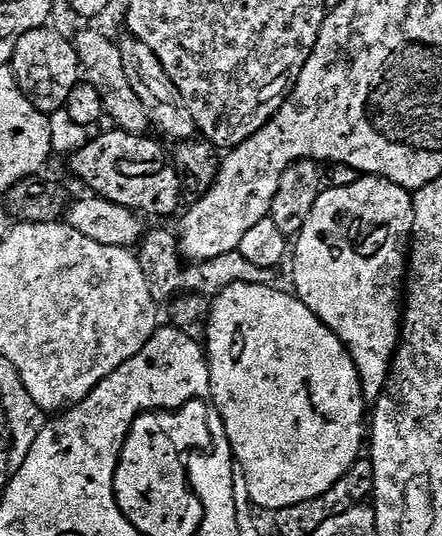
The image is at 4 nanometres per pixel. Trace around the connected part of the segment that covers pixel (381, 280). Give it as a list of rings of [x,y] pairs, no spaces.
[[[367,174],[361,175],[350,186],[342,186],[341,188],[325,187],[321,191],[318,202],[314,202],[314,210],[310,210],[310,218],[306,218],[299,236],[295,237],[294,251],[290,256],[290,264],[292,260],[292,280],[296,283],[296,289],[294,289],[296,299],[302,301],[344,343],[348,353],[352,356],[353,362],[356,363],[356,369],[360,375],[360,385],[364,391],[364,399],[368,402],[375,402],[385,391],[388,383],[388,371],[392,368],[392,357],[396,355],[400,343],[402,285],[406,280],[406,249],[409,247],[412,238],[412,223],[414,222],[412,197],[413,193],[409,189],[400,188],[397,184],[391,184],[391,182],[381,177]]]

